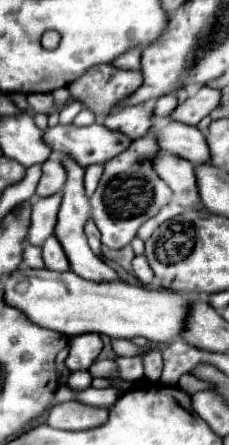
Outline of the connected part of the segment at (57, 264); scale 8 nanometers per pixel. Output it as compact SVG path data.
M51 235L45 245L43 245L43 259L45 259L45 265L47 269L51 271L67 271L69 269L69 261L67 261L67 255L59 243L59 239L55 235Z

